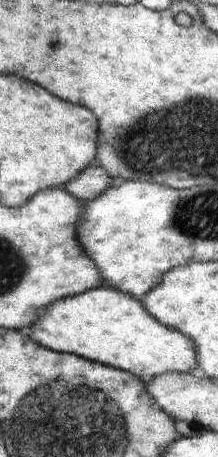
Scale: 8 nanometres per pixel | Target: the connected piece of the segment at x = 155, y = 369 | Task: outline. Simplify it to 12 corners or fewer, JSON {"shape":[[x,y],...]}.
{"shape":[[131,293],[52,303],[25,333],[143,380],[197,373],[196,342]]}

